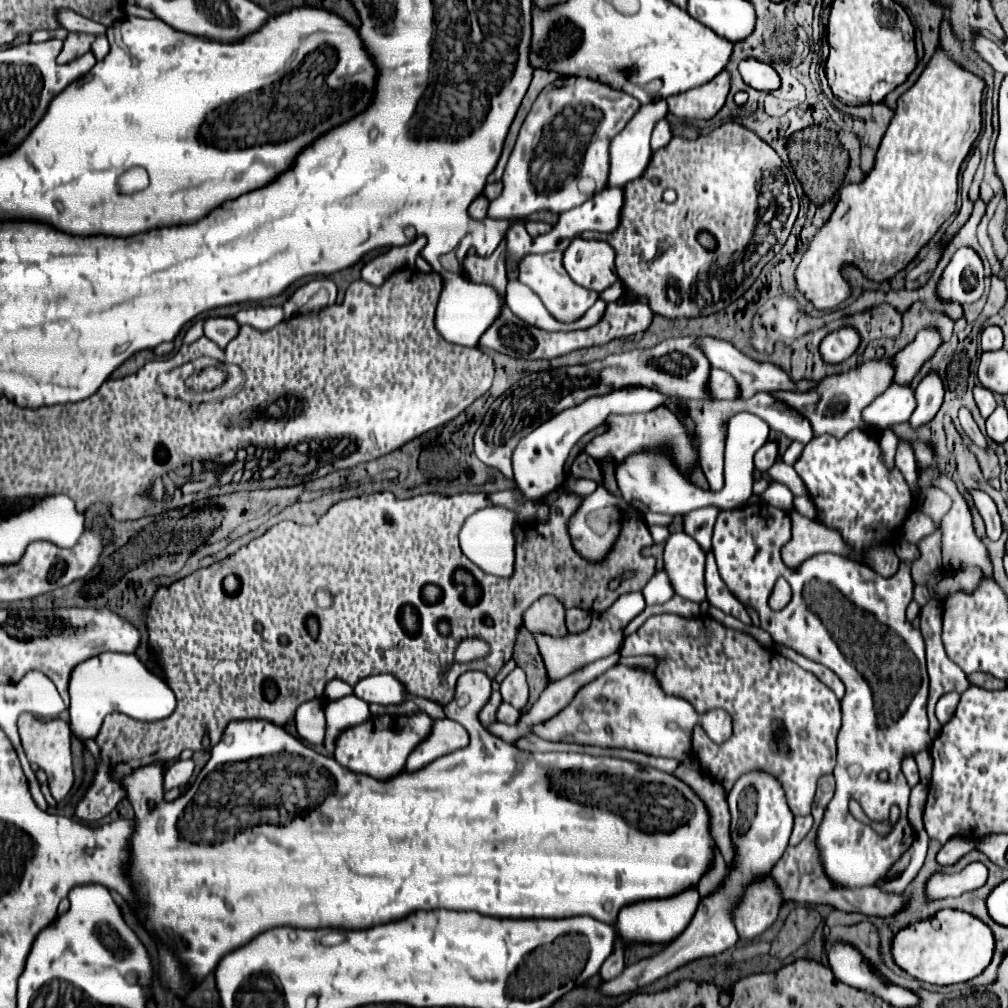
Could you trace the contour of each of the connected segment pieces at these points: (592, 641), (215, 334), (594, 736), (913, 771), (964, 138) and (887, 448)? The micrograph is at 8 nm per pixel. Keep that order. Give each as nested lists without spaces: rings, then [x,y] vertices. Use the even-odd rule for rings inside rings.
[[[632,592],[628,596],[620,596],[620,600],[616,600],[616,604],[612,604],[612,608],[608,608],[603,613],[593,612],[591,616],[591,624],[584,632],[578,634],[566,634],[566,636],[550,636],[550,634],[542,634],[542,632],[532,632],[536,644],[538,644],[538,652],[542,656],[544,668],[546,668],[546,676],[548,682],[558,682],[578,670],[582,670],[584,666],[606,658],[610,654],[614,654],[616,650],[620,650],[622,642],[624,642],[624,628],[630,624],[630,620],[634,620],[642,610],[646,608],[644,598],[640,592]]]
[[[208,318],[204,322],[204,336],[208,336],[212,342],[216,342],[224,349],[228,342],[238,334],[238,322],[234,318]]]
[[[618,664],[582,686],[574,700],[554,718],[534,724],[532,732],[544,740],[628,748],[652,756],[684,760],[692,748],[692,730],[700,714],[678,696],[666,694],[654,672]]]
[[[906,756],[902,760],[902,772],[904,772],[904,776],[906,776],[906,780],[908,780],[910,786],[918,784],[918,766],[916,766],[916,762],[914,762],[912,756]]]
[[[938,48],[918,82],[898,98],[896,114],[882,138],[872,172],[866,174],[862,182],[840,190],[832,216],[822,228],[818,228],[812,244],[802,256],[800,266],[796,268],[796,290],[806,300],[810,300],[816,310],[832,312],[846,298],[850,298],[852,290],[840,274],[844,266],[854,264],[868,280],[888,282],[918,256],[918,252],[932,240],[938,228],[956,212],[958,172],[982,128],[982,90],[982,78],[962,70]]]
[[[887,428],[882,432],[879,443],[883,452],[883,461],[888,469],[892,469],[895,465],[898,437],[891,429]]]

